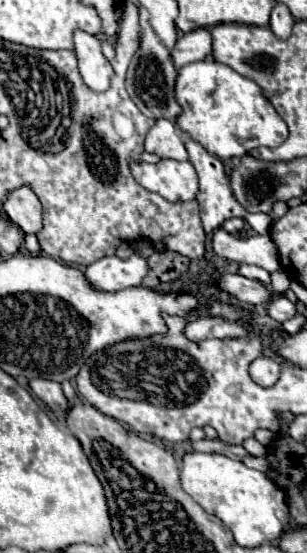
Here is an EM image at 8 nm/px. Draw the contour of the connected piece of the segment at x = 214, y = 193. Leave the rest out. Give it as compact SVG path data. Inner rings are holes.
M188 139L186 141L186 149L188 149L188 155L190 155L190 163L194 165L196 173L198 173L198 179L200 179L200 189L198 189L198 195L196 195L196 201L200 203L200 217L202 217L202 223L204 223L204 231L206 233L212 233L214 229L218 229L226 219L230 217L243 217L251 228L258 234L268 234L270 226L273 223L270 215L265 213L248 213L234 197L232 189L230 189L230 179L226 175L226 169L224 169L224 163L208 153L200 143Z

